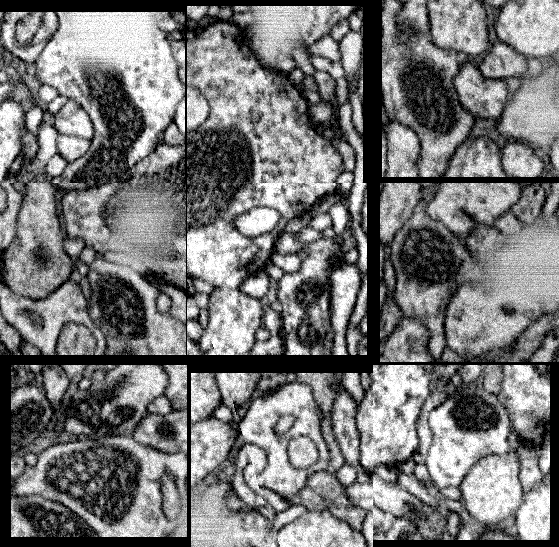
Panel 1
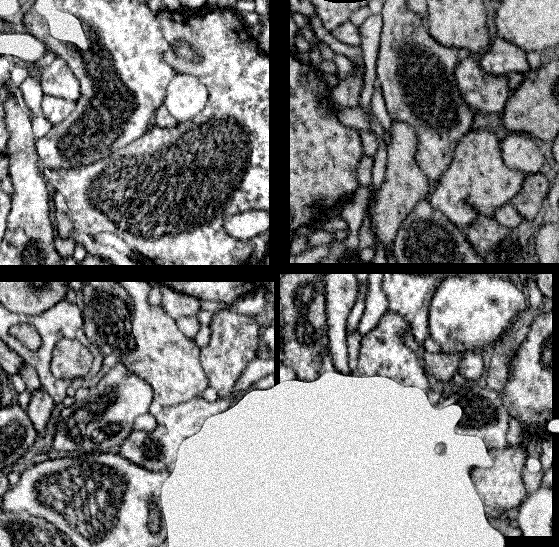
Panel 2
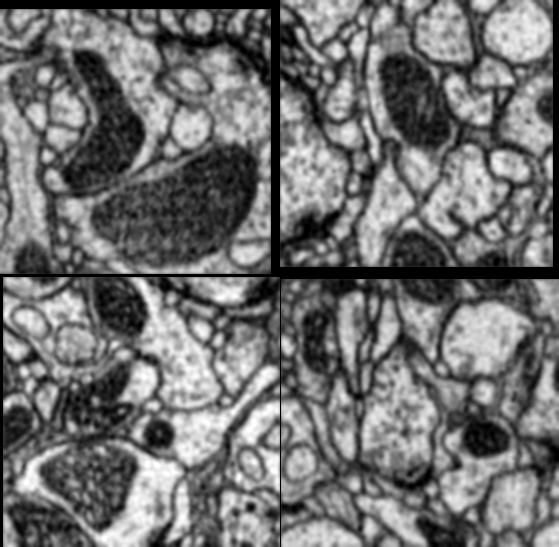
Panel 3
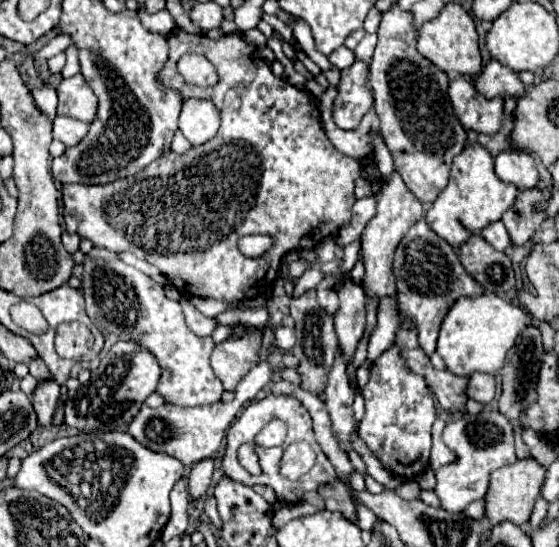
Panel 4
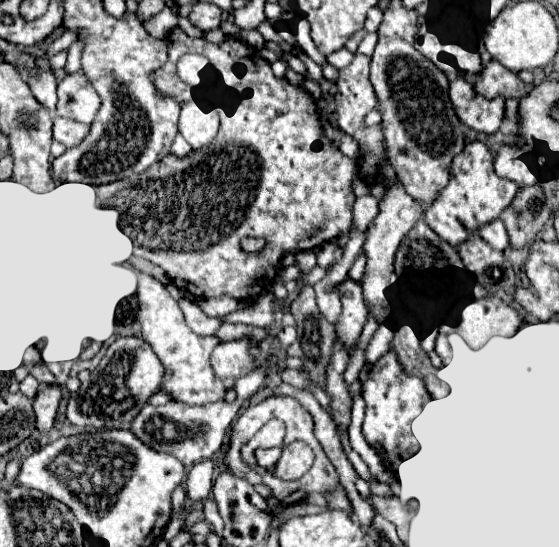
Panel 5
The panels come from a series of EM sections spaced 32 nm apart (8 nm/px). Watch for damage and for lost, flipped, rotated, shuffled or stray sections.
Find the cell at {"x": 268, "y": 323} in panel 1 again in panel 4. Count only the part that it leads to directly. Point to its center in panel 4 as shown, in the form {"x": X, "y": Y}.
{"x": 286, "y": 339}

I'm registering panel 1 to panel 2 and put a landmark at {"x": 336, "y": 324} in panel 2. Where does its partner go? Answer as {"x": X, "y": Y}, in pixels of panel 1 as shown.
{"x": 338, "y": 325}

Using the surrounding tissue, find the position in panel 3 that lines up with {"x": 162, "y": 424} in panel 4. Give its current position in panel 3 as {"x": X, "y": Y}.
{"x": 164, "y": 427}

